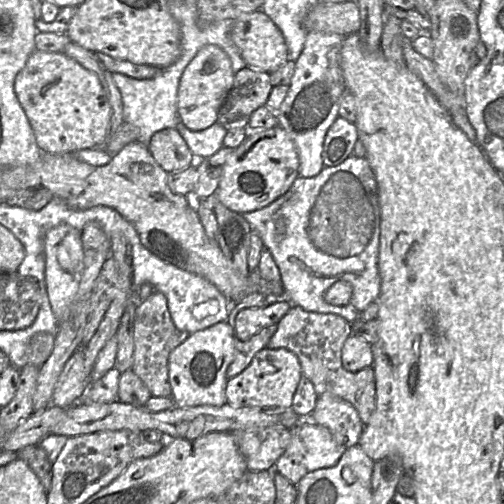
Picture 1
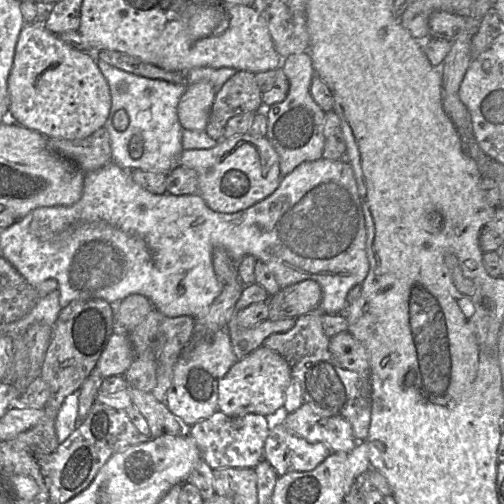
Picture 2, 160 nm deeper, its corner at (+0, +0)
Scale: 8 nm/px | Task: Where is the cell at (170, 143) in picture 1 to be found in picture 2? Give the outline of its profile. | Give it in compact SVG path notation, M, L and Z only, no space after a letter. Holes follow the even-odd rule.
M249 133L223 138L210 149L184 150L179 165L194 169L199 178L199 195L207 205L222 213L236 213L270 196L282 175L279 156L266 136Z

